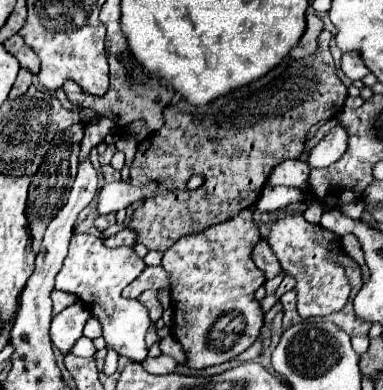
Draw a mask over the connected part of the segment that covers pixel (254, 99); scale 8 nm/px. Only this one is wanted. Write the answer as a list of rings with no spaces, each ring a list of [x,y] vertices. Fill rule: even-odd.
[[[323,31],[319,35],[319,51],[313,57],[303,61],[285,59],[279,67],[269,71],[259,81],[223,97],[213,109],[213,115],[207,115],[207,119],[203,121],[195,121],[191,115],[173,111],[171,107],[163,109],[165,125],[151,137],[141,141],[137,147],[137,155],[131,163],[131,183],[141,185],[145,181],[155,179],[161,181],[165,187],[175,187],[177,193],[175,195],[165,193],[159,199],[147,199],[135,211],[131,229],[139,233],[137,239],[139,243],[143,243],[147,249],[163,253],[179,237],[193,235],[211,225],[229,221],[239,211],[249,209],[253,203],[257,203],[273,167],[277,167],[285,159],[297,159],[303,153],[307,131],[319,121],[337,117],[337,113],[343,109],[343,103],[347,99],[347,87],[335,73],[335,63],[329,51],[331,39],[333,35],[329,31]],[[191,175],[201,175],[205,179],[205,183],[197,191],[185,189],[185,183],[189,181]]]

